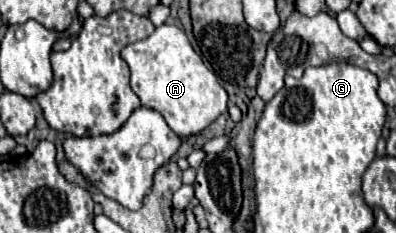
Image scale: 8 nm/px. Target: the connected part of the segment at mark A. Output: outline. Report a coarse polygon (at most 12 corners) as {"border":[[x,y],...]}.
{"border":[[179,26],[127,44],[131,88],[177,136],[227,110]]}

